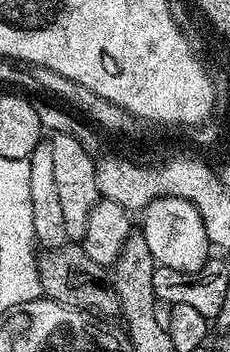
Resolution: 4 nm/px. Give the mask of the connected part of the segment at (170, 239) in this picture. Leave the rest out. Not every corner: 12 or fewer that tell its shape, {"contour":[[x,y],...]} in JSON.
{"contour":[[163,196],[142,209],[159,267],[208,263],[204,219],[189,200]]}

